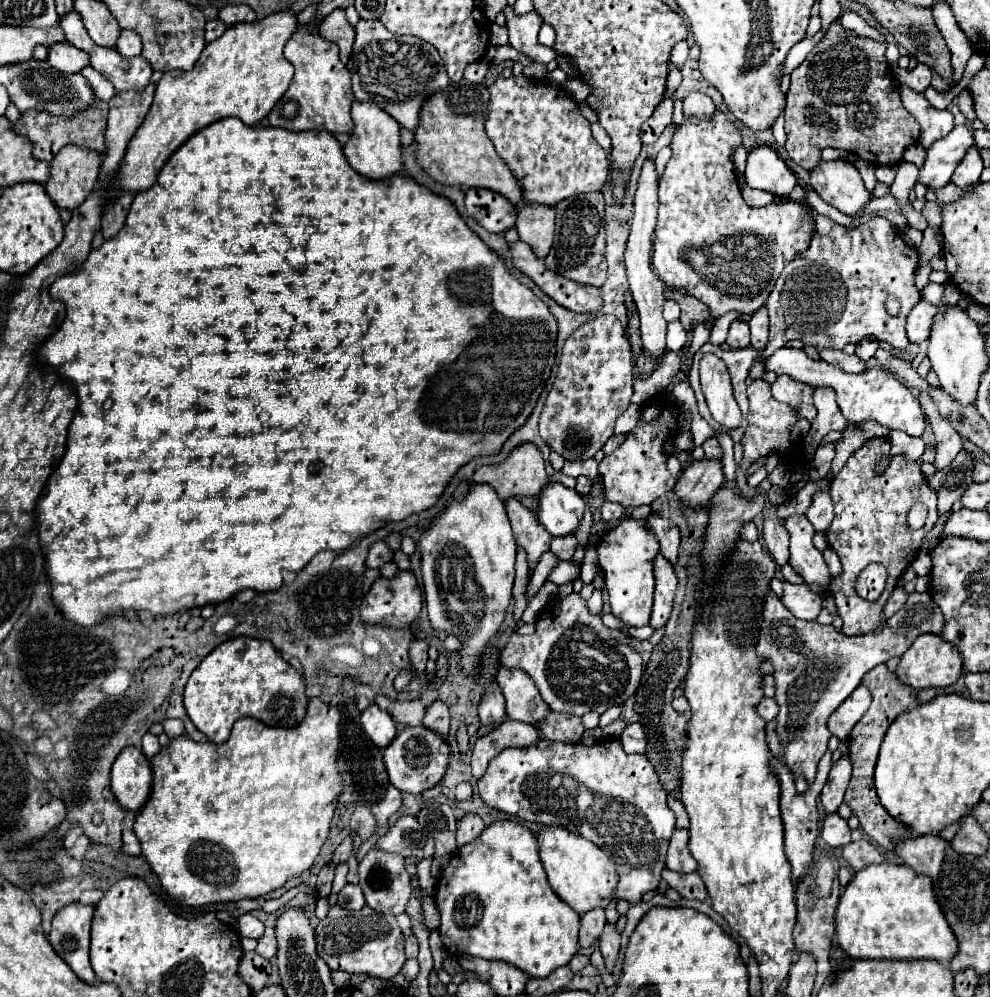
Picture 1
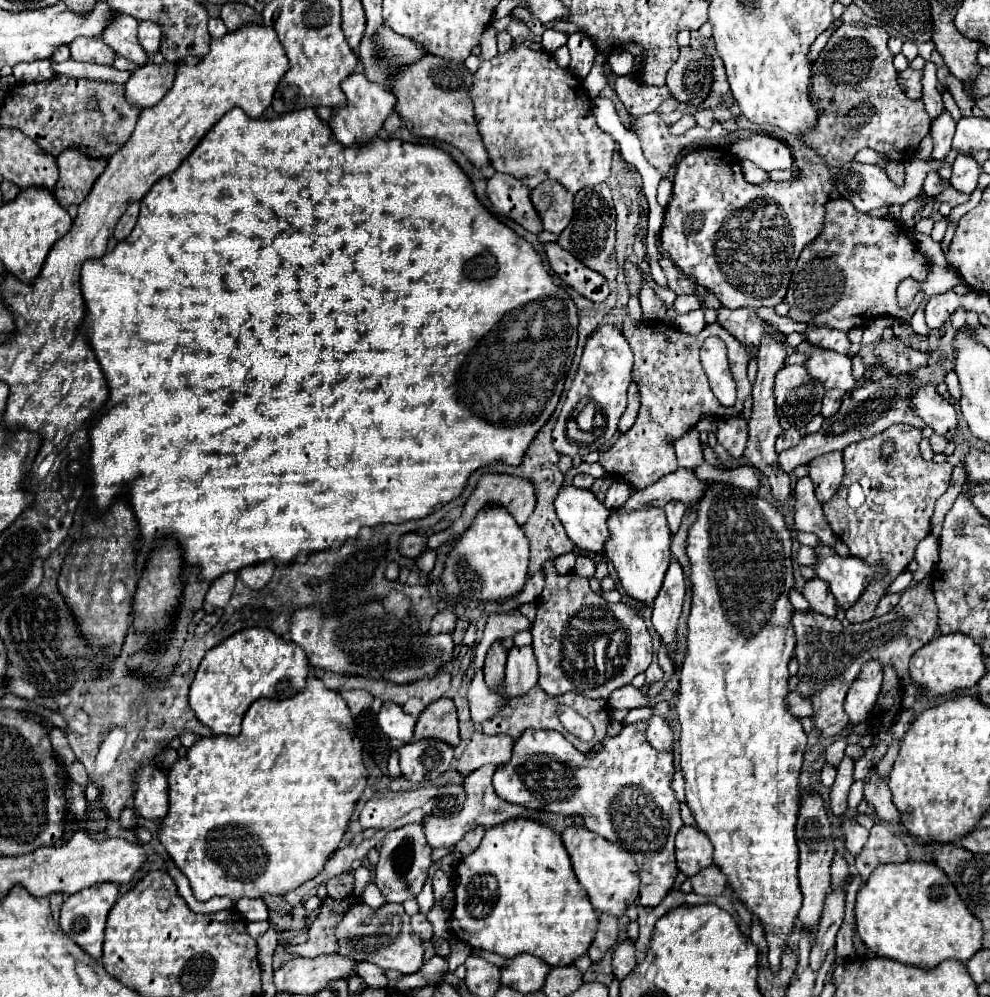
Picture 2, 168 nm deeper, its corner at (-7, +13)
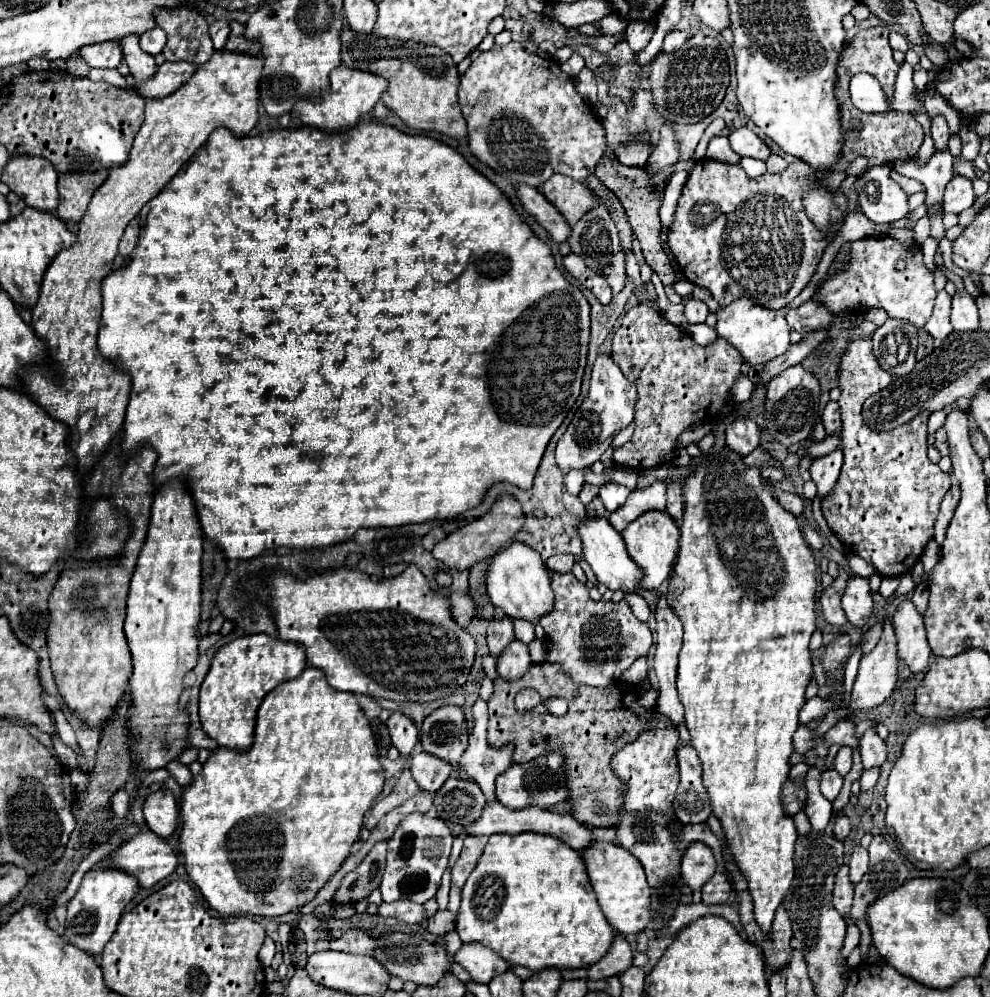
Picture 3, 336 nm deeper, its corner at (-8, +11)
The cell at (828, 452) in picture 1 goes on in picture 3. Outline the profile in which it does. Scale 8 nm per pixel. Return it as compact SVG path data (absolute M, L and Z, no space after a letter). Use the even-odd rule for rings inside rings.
M834 450L822 458L812 460L810 466L810 476L818 488L818 496L824 498L834 490L834 484L840 478L840 468L842 468L842 450Z

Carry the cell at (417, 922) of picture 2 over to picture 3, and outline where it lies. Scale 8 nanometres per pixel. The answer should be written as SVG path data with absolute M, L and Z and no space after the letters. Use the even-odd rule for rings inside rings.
M444 910L444 912L436 912L436 914L428 920L426 930L428 930L430 934L444 936L444 934L448 934L450 930L454 930L454 916L452 916L448 910Z

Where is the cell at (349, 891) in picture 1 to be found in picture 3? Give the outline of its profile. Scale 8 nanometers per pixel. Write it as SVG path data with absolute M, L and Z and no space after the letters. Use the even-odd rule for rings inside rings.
M382 902L378 906L378 916L384 916L384 918L392 916L392 918L404 920L408 924L418 924L418 922L426 920L422 904L414 904L414 902L392 902L392 904Z

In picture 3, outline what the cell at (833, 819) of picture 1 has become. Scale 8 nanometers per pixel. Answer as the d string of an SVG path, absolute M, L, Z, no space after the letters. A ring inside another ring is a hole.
M854 846L854 852L850 856L850 880L854 884L858 884L862 880L862 876L866 874L868 870L868 850L864 846Z

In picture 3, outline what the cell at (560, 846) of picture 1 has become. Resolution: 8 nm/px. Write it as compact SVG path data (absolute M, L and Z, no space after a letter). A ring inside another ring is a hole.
M608 842L590 844L586 850L582 850L582 860L586 864L586 872L596 892L600 910L614 930L620 934L636 934L644 930L650 920L650 886L642 864L622 846Z

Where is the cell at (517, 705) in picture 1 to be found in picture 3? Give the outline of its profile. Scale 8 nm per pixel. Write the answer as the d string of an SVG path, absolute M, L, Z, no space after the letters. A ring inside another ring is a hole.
M514 640L510 648L498 658L496 670L504 680L518 680L532 668L532 658L528 654L528 646L524 642Z

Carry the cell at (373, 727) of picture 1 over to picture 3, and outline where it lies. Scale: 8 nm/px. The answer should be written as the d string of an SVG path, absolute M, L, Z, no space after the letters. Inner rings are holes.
M392 712L386 726L388 726L388 732L390 732L392 744L400 750L402 756L408 756L418 742L416 724L408 716L404 716L402 712Z

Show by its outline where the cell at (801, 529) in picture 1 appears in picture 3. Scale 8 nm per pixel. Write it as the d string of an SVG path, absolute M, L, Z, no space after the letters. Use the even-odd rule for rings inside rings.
M850 574L846 580L846 590L842 594L842 608L850 624L866 628L872 620L872 594L868 580Z

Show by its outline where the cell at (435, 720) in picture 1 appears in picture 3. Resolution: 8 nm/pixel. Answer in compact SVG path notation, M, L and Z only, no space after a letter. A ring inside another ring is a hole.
M442 706L424 718L420 728L420 746L426 752L440 756L454 766L466 750L466 744L468 726L460 706Z

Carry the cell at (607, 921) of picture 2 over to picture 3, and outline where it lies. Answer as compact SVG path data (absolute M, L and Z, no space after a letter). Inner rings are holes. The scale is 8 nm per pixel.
M616 936L610 950L606 952L606 956L588 968L588 978L600 980L600 978L608 978L608 976L618 976L630 964L632 964L630 944L622 936Z

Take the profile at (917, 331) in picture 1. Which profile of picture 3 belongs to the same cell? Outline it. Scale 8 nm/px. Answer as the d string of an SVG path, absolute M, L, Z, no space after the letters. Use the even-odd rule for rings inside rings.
M940 290L938 296L936 296L934 312L932 312L930 320L924 326L926 332L932 338L944 340L948 336L948 332L952 330L952 324L950 324L950 304L952 304L952 298L948 296L948 292L946 290Z

